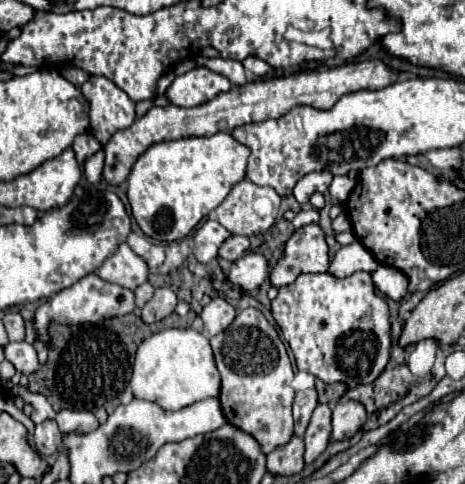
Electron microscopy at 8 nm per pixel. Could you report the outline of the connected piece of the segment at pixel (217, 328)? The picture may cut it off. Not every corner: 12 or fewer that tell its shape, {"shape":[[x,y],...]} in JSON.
{"shape":[[224,298],[202,308],[206,332],[214,336],[232,324],[236,308]]}

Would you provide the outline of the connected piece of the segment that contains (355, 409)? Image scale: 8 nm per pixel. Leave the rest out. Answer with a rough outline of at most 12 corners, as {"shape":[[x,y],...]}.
{"shape":[[356,400],[332,412],[332,440],[352,438],[366,422]]}

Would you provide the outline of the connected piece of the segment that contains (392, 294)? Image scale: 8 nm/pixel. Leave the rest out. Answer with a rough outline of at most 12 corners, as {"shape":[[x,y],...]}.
{"shape":[[398,268],[372,272],[378,292],[392,300],[406,296],[408,280]]}

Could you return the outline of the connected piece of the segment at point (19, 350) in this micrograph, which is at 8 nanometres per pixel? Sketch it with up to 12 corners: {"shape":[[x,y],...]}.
{"shape":[[10,342],[6,360],[22,374],[40,368],[36,350],[28,342]]}

